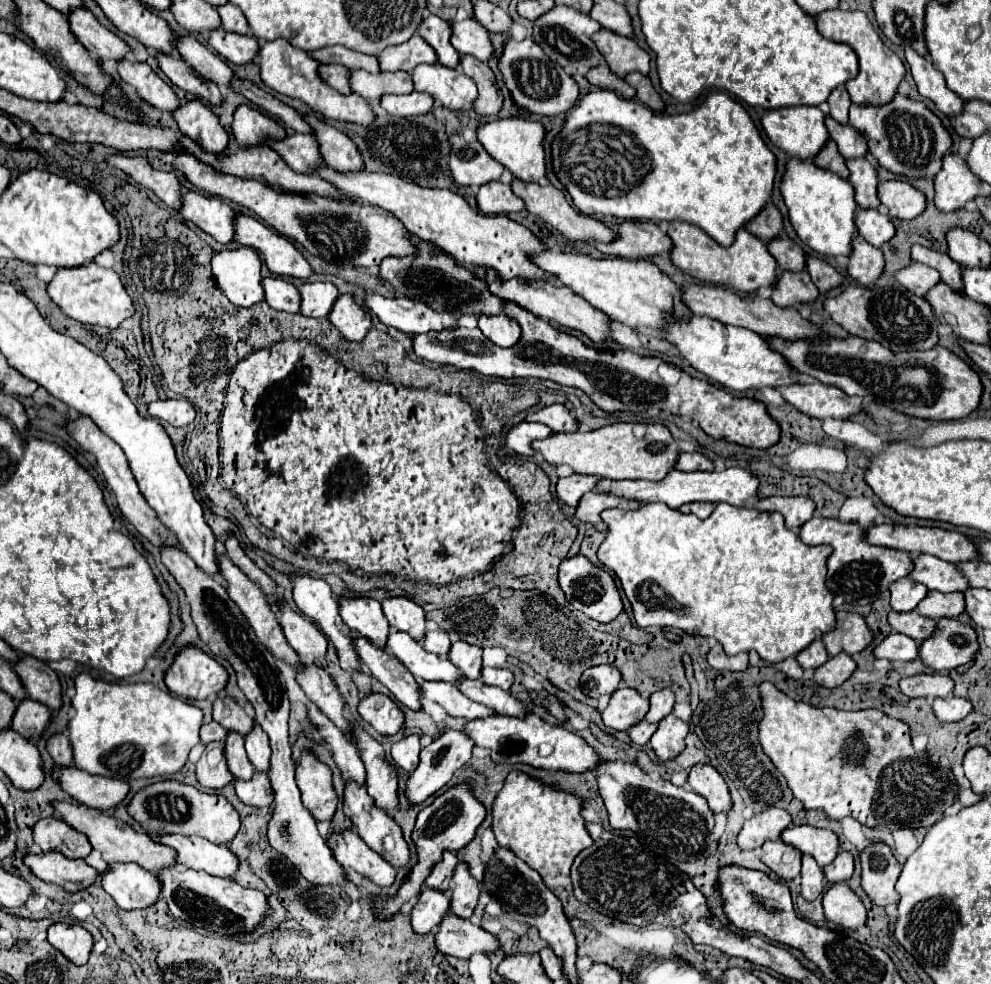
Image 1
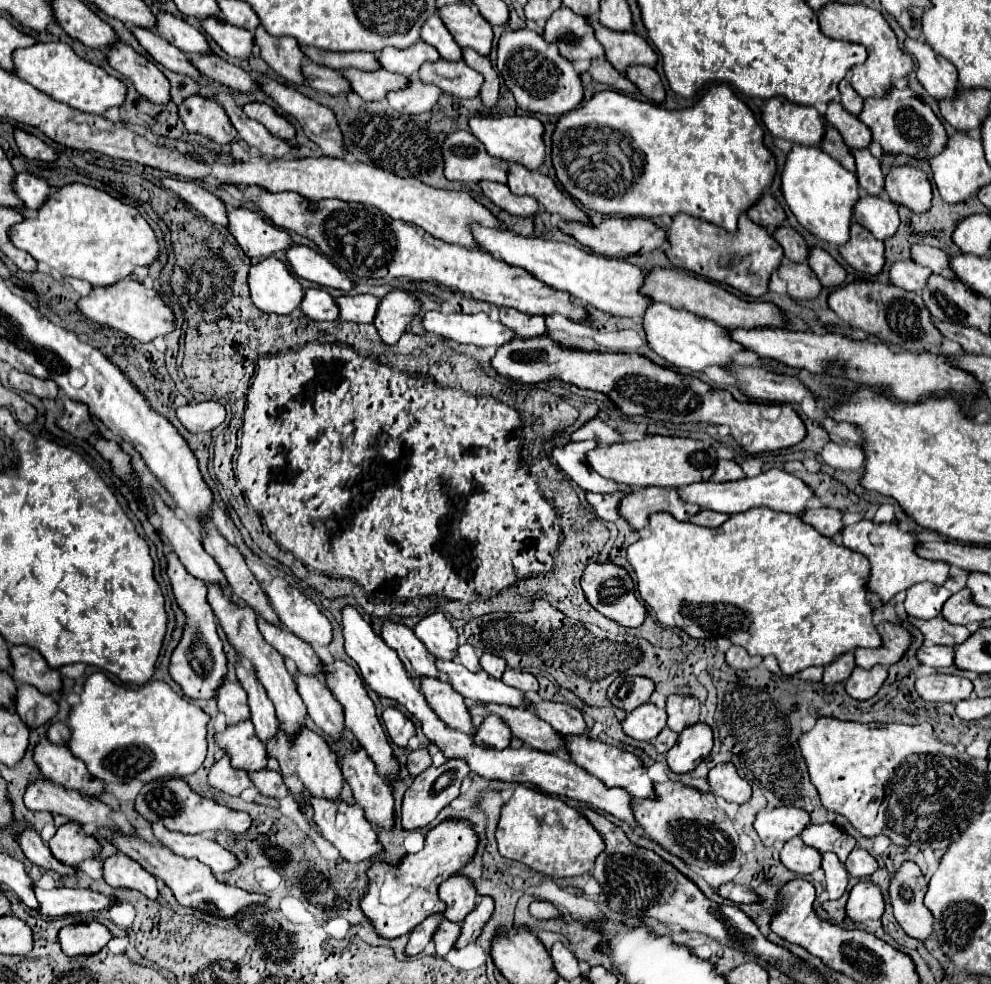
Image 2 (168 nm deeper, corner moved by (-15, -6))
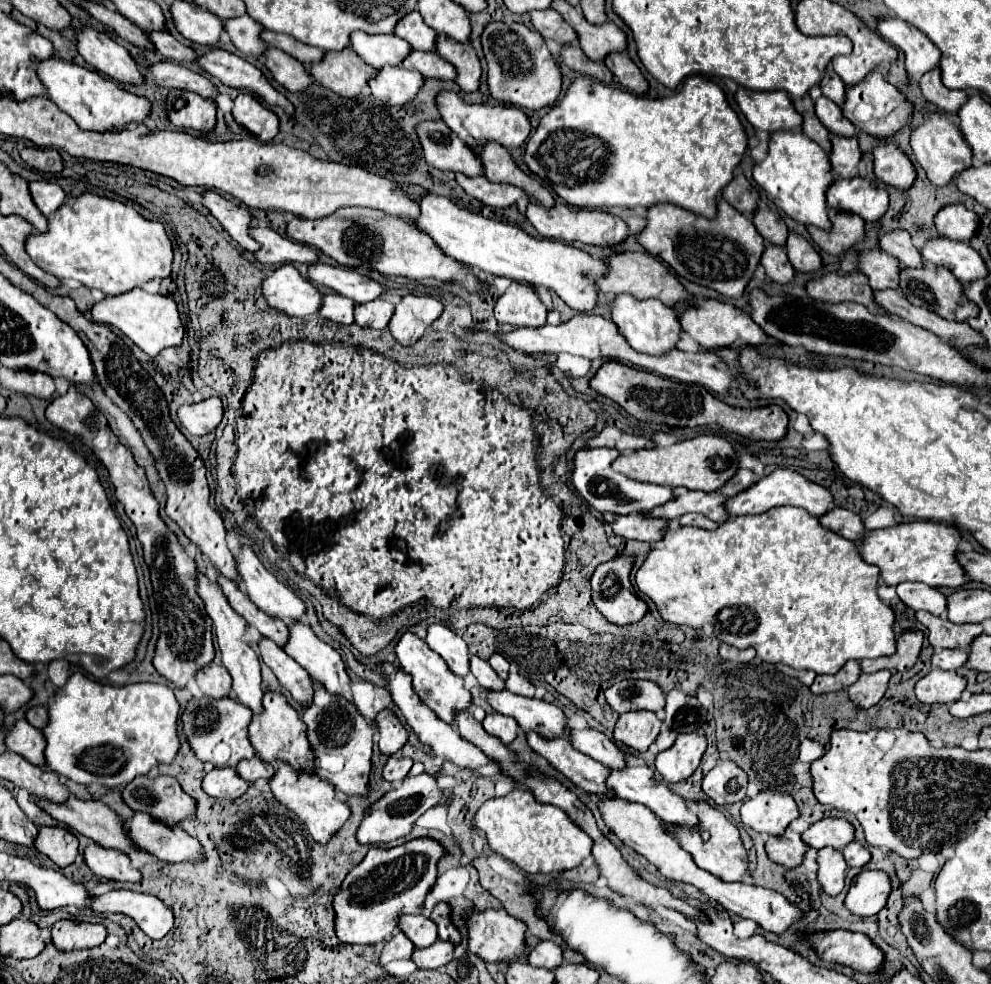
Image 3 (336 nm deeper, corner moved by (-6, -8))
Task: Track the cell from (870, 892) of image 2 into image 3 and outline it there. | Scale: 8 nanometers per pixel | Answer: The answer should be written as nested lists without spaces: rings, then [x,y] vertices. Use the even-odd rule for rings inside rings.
[[[863,869],[851,883],[851,889],[845,897],[845,907],[859,917],[871,917],[879,913],[891,893],[889,877],[883,871]]]

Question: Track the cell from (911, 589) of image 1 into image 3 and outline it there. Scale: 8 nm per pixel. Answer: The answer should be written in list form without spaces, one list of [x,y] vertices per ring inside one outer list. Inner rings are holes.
[[[901,583],[897,587],[899,599],[913,611],[929,611],[933,615],[943,615],[947,609],[947,599],[941,591],[923,583]]]

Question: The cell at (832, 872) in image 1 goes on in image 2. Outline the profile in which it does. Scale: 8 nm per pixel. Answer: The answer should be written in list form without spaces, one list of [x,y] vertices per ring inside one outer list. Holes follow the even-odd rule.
[[[854,849],[846,859],[850,877],[870,877],[878,869],[878,861],[866,849]]]

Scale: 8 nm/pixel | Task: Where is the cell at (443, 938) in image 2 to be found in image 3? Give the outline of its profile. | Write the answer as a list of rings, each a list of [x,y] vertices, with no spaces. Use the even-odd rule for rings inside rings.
[[[409,915],[409,917],[401,917],[399,921],[399,929],[403,933],[407,933],[407,937],[415,943],[415,947],[419,949],[427,949],[431,947],[439,935],[435,929],[435,923],[423,915]]]

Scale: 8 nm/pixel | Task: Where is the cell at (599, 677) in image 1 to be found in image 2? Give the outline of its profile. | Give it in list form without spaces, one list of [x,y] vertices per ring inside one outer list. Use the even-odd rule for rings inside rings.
[[[616,677],[608,689],[608,699],[624,709],[626,713],[634,711],[636,707],[650,701],[654,693],[654,681],[648,677]]]

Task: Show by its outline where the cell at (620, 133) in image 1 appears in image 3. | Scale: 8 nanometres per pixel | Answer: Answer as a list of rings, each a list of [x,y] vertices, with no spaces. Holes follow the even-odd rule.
[[[583,75],[583,77],[577,77],[573,81],[573,85],[569,87],[567,95],[557,105],[553,105],[549,109],[549,113],[541,119],[535,135],[531,135],[529,141],[525,143],[525,163],[565,203],[581,207],[581,209],[607,209],[607,207],[629,207],[629,209],[631,207],[645,207],[645,209],[649,209],[649,207],[653,207],[657,203],[673,203],[673,205],[677,205],[681,209],[687,209],[687,211],[691,211],[695,215],[701,215],[705,219],[715,219],[715,215],[717,215],[717,201],[721,197],[723,185],[727,185],[733,179],[733,171],[741,163],[741,157],[745,155],[745,149],[747,149],[747,135],[745,135],[745,129],[743,129],[737,113],[729,107],[721,87],[715,85],[709,79],[703,79],[701,75],[689,77],[685,81],[683,89],[679,93],[675,93],[673,97],[667,97],[667,99],[639,97],[639,95],[633,95],[633,93],[627,93],[627,91],[613,89],[613,87],[601,83],[601,81],[593,81],[587,75]]]

